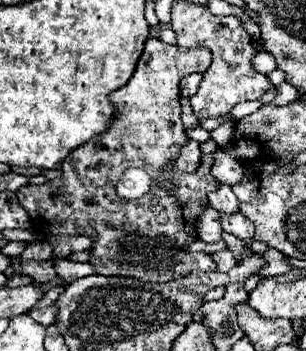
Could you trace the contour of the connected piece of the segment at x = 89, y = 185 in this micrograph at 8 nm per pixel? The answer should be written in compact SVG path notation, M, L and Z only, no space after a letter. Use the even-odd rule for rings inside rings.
M148 38L146 48L136 66L136 72L132 74L128 84L114 90L108 96L114 106L114 118L112 118L110 126L102 134L90 138L86 144L78 146L76 150L72 150L68 154L68 158L62 162L60 178L50 180L40 186L28 184L16 192L20 204L26 208L32 222L42 232L70 234L70 236L84 234L84 236L90 236L96 240L92 246L92 258L90 258L90 262L96 266L96 274L128 276L128 278L138 278L138 280L148 280L148 282L170 282L174 278L182 278L182 276L190 274L190 270L216 270L216 264L208 254L182 252L184 244L196 240L194 224L204 210L200 206L202 204L208 206L206 194L210 190L218 188L218 180L210 174L212 156L204 156L198 172L194 172L194 174L178 174L168 168L168 174L176 184L176 194L170 194L170 192L166 194L160 188L160 170L168 164L168 160L178 156L180 146L188 140L182 120L180 120L180 80L192 72L204 74L210 64L212 64L212 52L208 48L184 48L178 44L176 46L164 44L158 38ZM126 166L144 168L144 172L150 174L150 178L152 178L150 192L138 200L120 198L114 190L114 182L118 182L120 172Z

